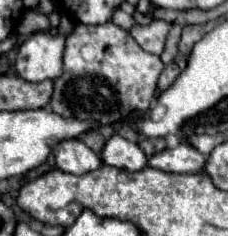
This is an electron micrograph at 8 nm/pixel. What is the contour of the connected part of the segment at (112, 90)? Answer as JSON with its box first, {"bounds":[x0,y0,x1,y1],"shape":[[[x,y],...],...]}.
{"bounds":[51,21,163,123],"shape":[[[113,21],[101,25],[79,23],[67,37],[63,75],[57,77],[51,111],[63,117],[93,119],[99,123],[115,123],[127,117],[129,111],[145,111],[155,99],[157,79],[163,71],[163,61],[157,55],[143,51],[129,31],[121,29]]]}

